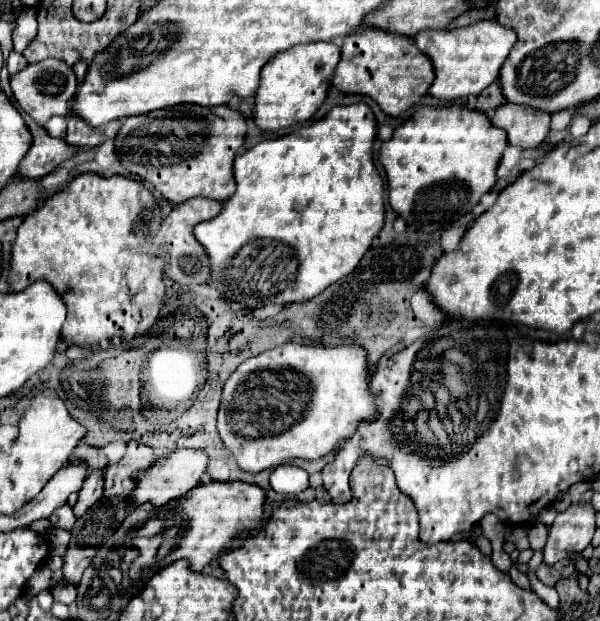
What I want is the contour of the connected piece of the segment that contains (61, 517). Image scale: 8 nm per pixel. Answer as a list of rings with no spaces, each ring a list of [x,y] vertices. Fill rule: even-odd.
[[[62,505],[62,507],[56,509],[56,513],[52,513],[52,517],[50,517],[52,527],[62,527],[62,529],[68,529],[68,531],[72,529],[74,521],[76,521],[76,517],[74,517],[70,505]]]

